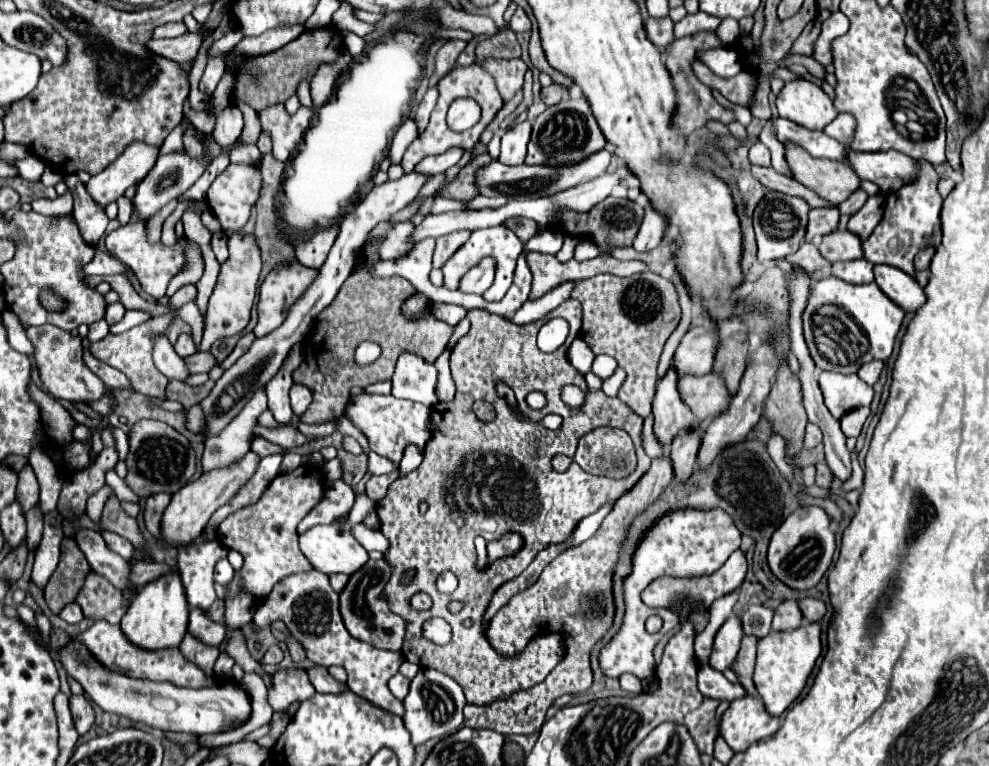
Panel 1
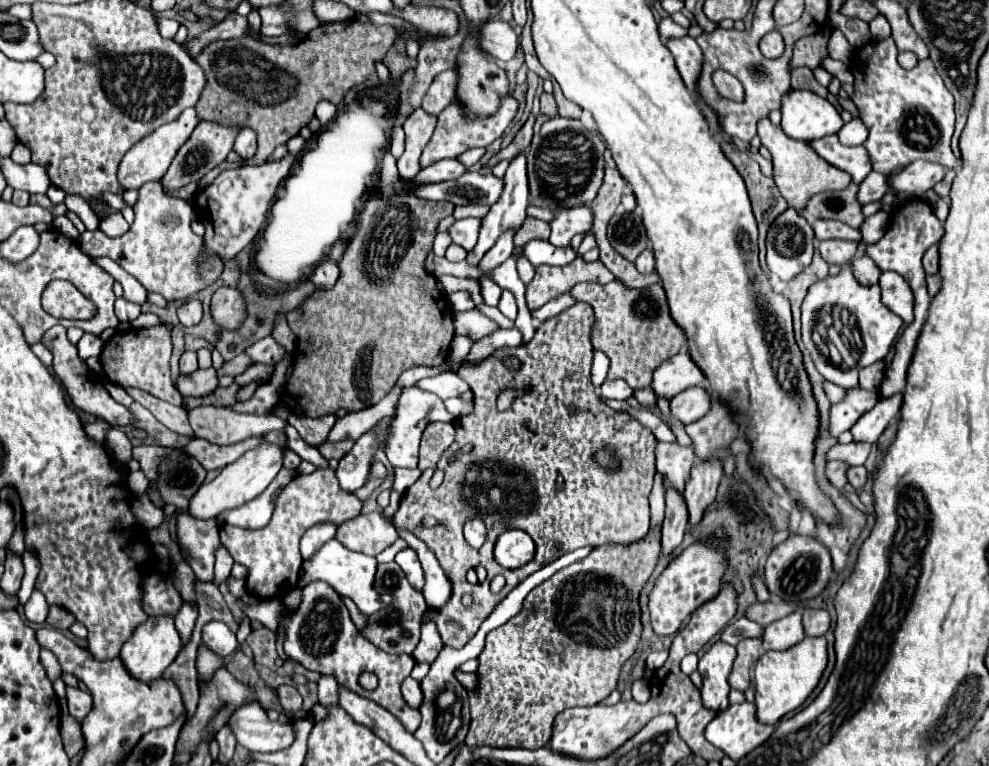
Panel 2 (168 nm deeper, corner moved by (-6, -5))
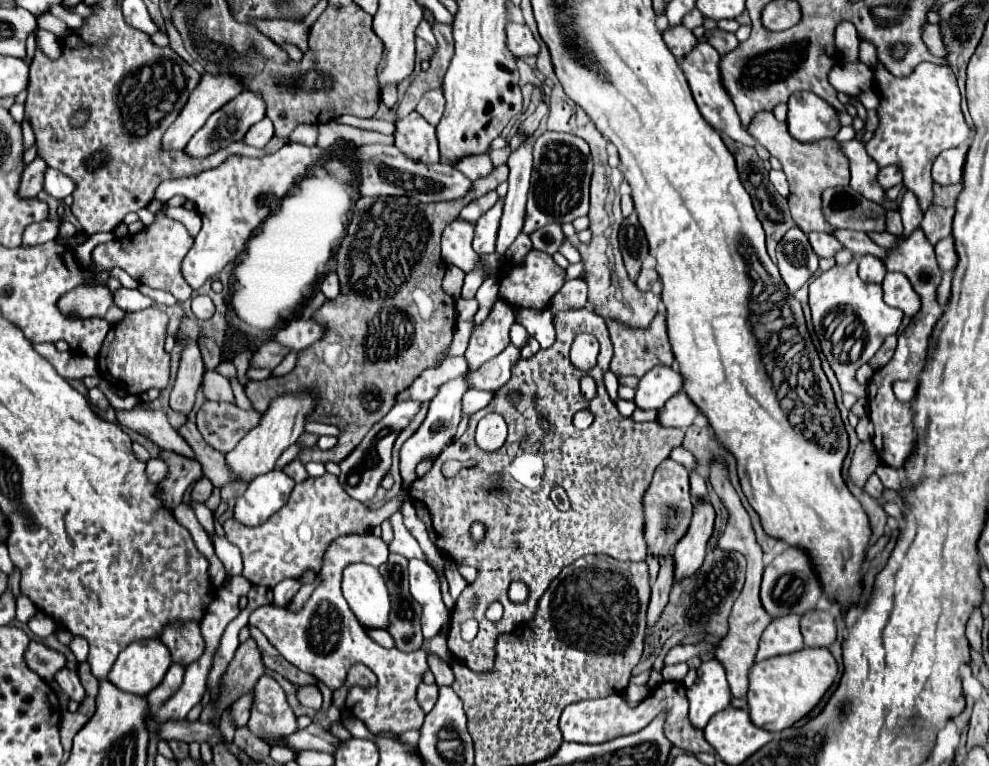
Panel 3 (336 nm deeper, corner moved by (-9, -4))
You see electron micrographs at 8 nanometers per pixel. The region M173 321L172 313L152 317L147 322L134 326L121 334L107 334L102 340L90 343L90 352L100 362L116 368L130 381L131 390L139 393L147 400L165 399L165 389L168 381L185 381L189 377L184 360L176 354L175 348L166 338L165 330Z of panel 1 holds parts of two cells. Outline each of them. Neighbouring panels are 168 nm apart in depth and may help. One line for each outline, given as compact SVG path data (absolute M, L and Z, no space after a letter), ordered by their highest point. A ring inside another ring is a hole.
M172 313L152 317L147 322L134 326L121 334L107 334L102 340L90 343L90 352L100 362L116 368L130 381L131 390L139 393L147 400L156 398L155 401L165 399L165 389L169 378L156 368L153 361L153 334L165 332L169 323L173 321Z
M165 332L153 334L153 361L159 372L171 380L185 381L189 377L184 360L166 338Z

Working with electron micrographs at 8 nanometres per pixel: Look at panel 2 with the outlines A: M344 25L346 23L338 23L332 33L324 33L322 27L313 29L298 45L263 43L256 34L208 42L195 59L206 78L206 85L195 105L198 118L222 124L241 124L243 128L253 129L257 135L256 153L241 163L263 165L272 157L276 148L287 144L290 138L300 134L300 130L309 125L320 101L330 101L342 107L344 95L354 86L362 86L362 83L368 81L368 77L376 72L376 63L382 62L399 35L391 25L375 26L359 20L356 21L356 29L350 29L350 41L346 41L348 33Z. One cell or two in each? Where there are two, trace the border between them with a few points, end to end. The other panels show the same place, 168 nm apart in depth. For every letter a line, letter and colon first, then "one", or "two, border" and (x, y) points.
A: one

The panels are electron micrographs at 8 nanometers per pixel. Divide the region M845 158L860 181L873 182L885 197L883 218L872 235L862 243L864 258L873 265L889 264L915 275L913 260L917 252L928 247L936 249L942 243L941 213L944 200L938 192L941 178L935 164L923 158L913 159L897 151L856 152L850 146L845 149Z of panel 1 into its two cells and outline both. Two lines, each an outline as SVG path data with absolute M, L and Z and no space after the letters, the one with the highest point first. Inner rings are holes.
M849 146L845 149L845 158L860 181L873 182L884 196L912 181L917 168L911 156L897 151L856 152Z
M923 158L914 159L915 175L912 181L900 189L885 195L883 218L872 231L872 235L863 241L864 258L873 265L889 264L900 268L907 274L915 275L913 260L923 248L934 249L942 243L941 213L944 200L938 192L938 181L935 164Z

